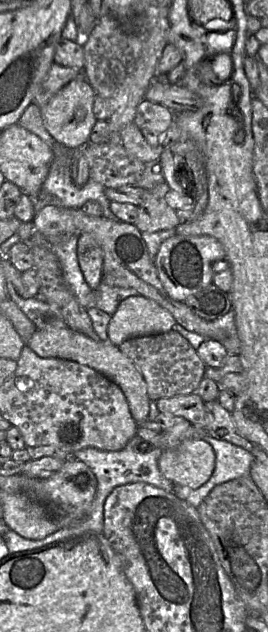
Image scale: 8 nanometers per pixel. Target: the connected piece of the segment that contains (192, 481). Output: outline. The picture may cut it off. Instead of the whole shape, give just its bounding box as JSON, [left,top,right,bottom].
[158,437,215,489]

